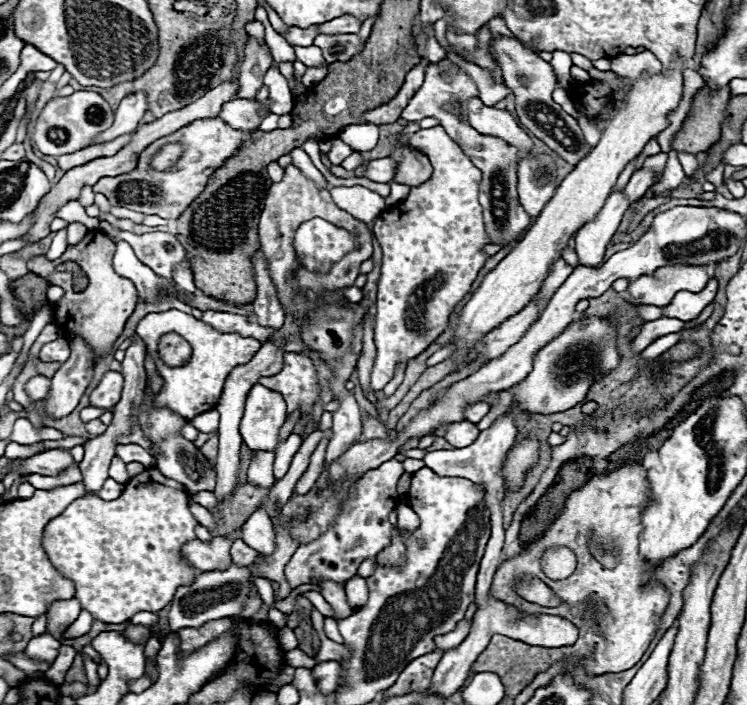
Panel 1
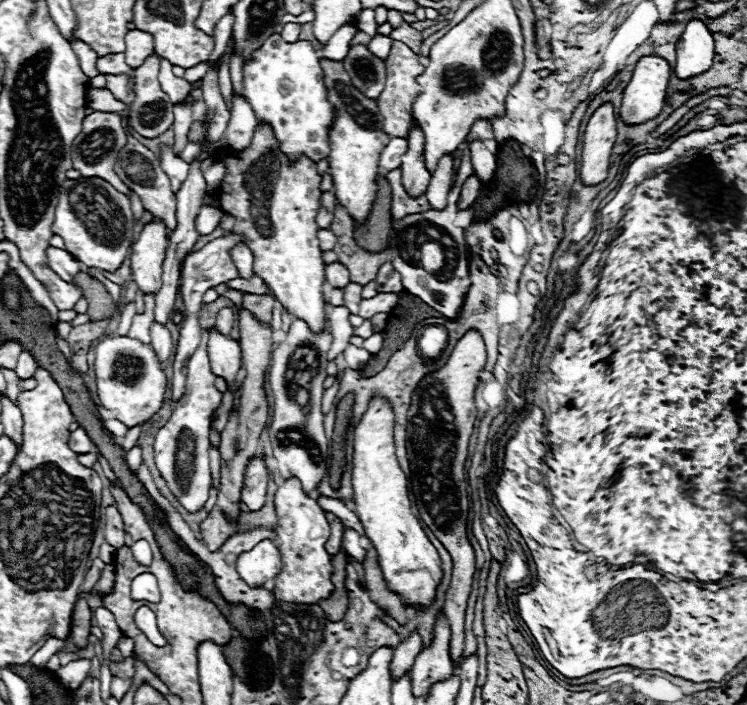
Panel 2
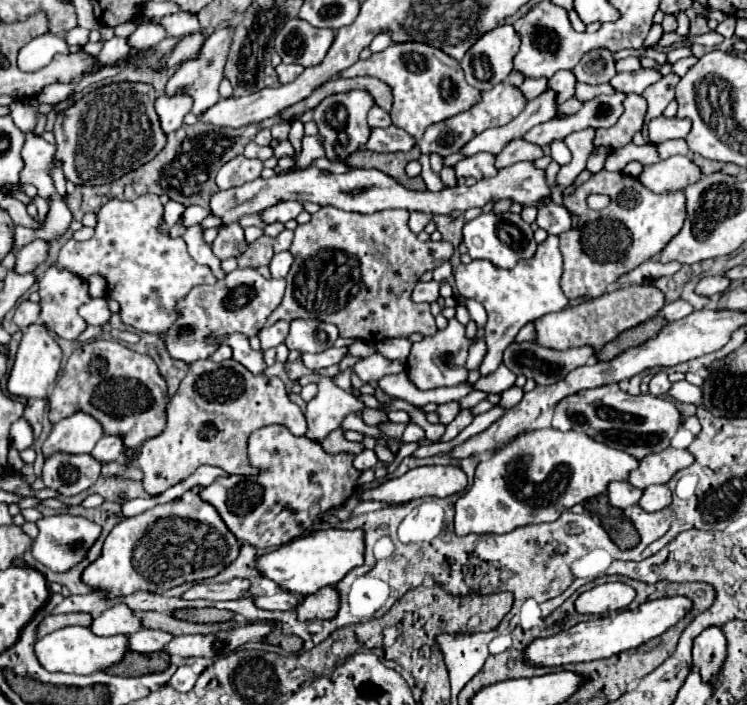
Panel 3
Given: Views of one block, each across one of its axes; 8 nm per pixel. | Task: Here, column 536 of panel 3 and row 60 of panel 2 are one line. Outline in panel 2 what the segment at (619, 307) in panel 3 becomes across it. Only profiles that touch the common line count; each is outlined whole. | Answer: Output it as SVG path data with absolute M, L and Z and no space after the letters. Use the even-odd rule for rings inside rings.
M322 58L320 66L324 68L324 84L328 90L328 100L332 100L336 108L336 120L330 128L330 154L328 174L334 180L334 194L340 204L348 210L348 214L356 222L364 222L368 212L372 210L372 202L376 198L376 176L378 176L378 156L382 148L388 144L390 136L382 130L382 114L376 106L376 100L366 98L358 88L352 86L350 76L344 70L342 60Z

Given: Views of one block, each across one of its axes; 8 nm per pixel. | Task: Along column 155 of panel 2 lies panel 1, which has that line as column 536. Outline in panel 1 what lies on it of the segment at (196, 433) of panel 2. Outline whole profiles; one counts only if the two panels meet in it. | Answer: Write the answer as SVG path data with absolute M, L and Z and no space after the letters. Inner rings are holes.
M526 438L520 444L512 446L506 454L506 462L504 462L504 488L520 488L524 482L524 474L526 470L536 462L540 454L540 444L536 438Z

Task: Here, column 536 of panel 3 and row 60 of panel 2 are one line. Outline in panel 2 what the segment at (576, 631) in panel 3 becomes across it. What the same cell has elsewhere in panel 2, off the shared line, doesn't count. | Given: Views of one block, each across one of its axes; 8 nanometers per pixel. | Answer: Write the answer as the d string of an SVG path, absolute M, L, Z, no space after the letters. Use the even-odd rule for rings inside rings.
M644 56L638 60L634 74L624 90L620 118L626 124L642 124L662 112L666 88L670 80L670 64L660 56Z

